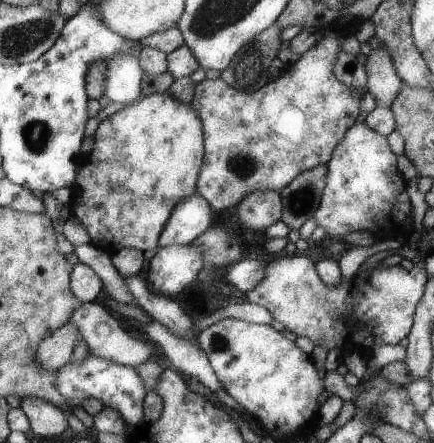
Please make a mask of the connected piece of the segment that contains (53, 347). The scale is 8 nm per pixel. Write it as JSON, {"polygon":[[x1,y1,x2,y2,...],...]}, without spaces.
{"polygon":[[72,322,60,327,50,337,44,337,38,345,36,361,44,371,60,370,68,361,72,360,72,353,78,345,78,327,74,327]]}

